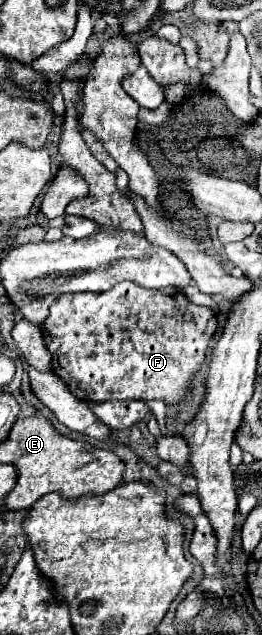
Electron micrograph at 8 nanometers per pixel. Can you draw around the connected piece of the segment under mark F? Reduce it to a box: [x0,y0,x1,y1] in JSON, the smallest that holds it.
[41,281,217,413]

